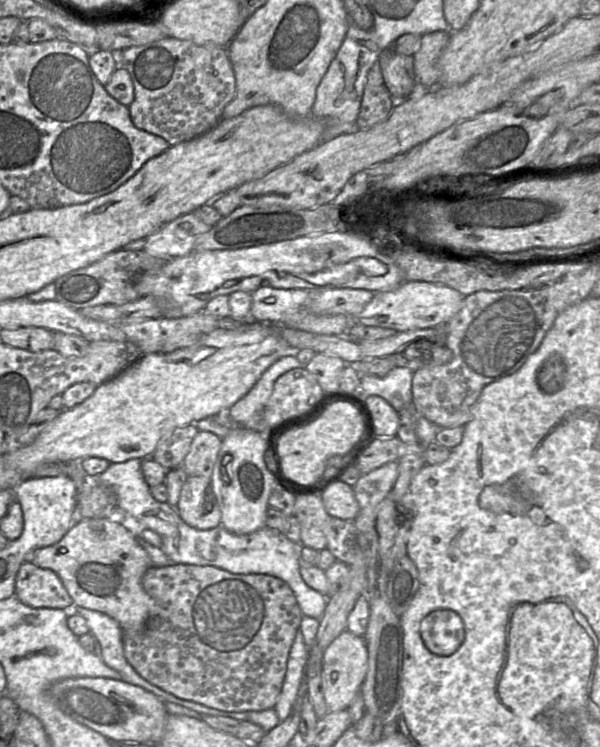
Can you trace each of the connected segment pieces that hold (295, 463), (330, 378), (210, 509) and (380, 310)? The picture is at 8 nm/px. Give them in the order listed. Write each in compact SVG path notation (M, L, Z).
M336 402L312 424L285 433L278 442L278 452L284 474L302 484L317 484L327 476L331 465L340 458L348 457L365 434L362 411L349 402Z
M318 353L304 368L315 376L324 391L337 391L345 364L335 355Z
M188 476L175 509L193 528L208 530L221 525L221 511L209 478Z
M425 281L403 282L395 290L377 292L372 300L355 318L355 323L406 332L446 324L464 304L466 296L457 290L441 284Z

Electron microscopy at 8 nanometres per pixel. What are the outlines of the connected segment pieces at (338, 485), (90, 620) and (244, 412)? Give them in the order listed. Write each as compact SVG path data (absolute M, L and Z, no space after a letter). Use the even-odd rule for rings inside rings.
M340 480L331 484L321 494L321 499L331 517L354 520L359 513L353 487Z
M72 604L70 607L70 613L71 614L78 614L85 618L87 625L89 627L89 633L91 633L99 642L100 647L101 647L101 659L102 661L111 669L117 671L123 678L123 681L126 683L133 684L135 686L141 687L163 701L169 701L174 704L178 704L180 706L184 706L186 708L190 708L193 711L197 711L200 714L206 714L206 715L211 715L211 716L222 716L222 717L229 717L229 718L234 718L238 721L245 721L247 720L248 717L248 711L245 712L228 712L228 711L222 711L218 710L215 708L207 707L203 704L190 701L190 700L185 700L181 699L179 697L176 697L175 695L164 691L160 689L159 687L152 685L150 682L142 678L135 670L134 668L128 663L128 661L125 658L124 655L124 650L123 650L123 642L122 642L122 629L119 625L119 623L111 618L110 616L103 614L101 612L97 612L94 610L86 609L80 606L77 606L76 604Z
M287 355L274 362L259 378L252 389L229 408L236 426L258 432L267 428L264 408L272 394L276 380L284 373L303 365L295 355Z

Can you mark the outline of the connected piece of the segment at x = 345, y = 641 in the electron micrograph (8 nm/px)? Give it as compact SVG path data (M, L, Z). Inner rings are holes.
M344 630L325 650L322 689L329 712L347 709L358 696L368 671L368 650L363 637Z

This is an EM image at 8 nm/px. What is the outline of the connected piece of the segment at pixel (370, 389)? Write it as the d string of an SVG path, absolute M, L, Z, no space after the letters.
M395 367L384 376L360 375L359 393L363 397L382 397L396 411L401 411L412 403L413 373L409 368Z

